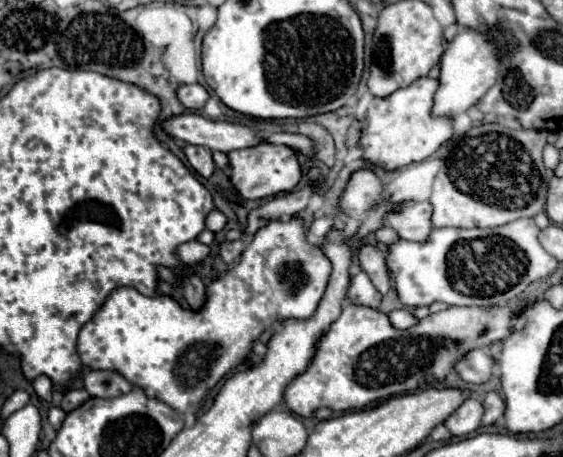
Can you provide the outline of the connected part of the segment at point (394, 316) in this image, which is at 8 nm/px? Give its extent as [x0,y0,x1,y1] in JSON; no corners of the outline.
[389,309,419,329]

